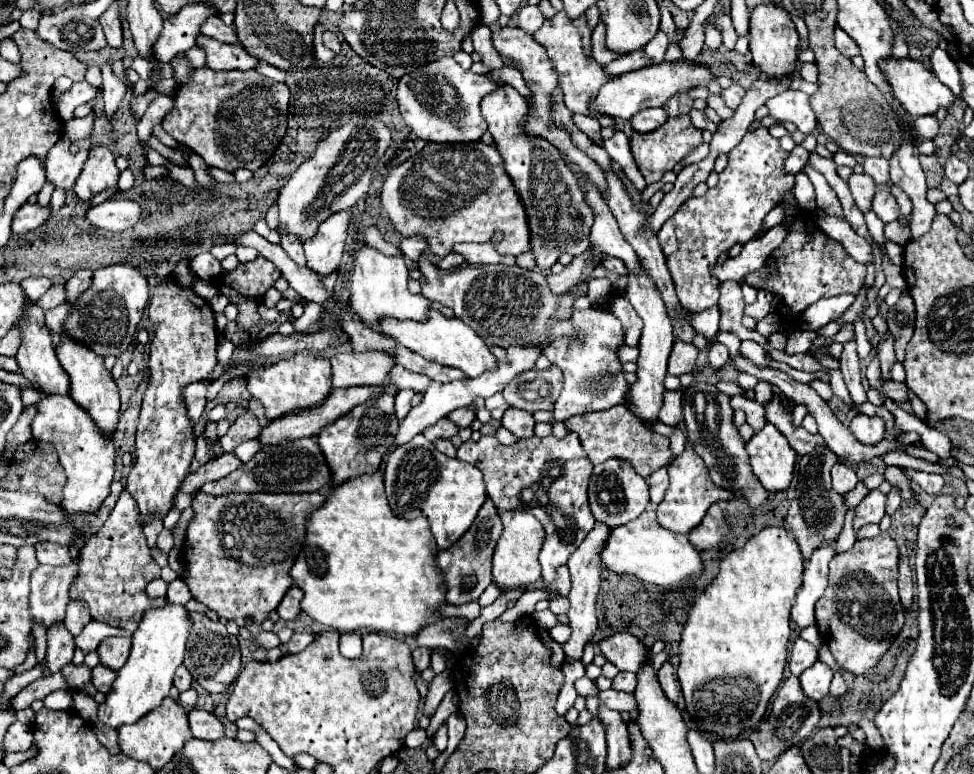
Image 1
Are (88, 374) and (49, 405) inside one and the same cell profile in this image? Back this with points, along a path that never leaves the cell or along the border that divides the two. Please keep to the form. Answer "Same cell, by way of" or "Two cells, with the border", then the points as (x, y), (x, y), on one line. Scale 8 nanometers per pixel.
Two cells, with the border (70, 395), (70, 398), (88, 413), (88, 416), (92, 418), (92, 422), (96, 424), (100, 434), (102, 434)

